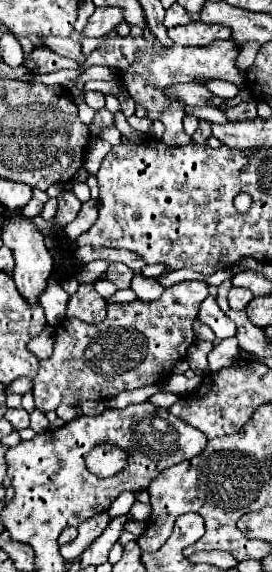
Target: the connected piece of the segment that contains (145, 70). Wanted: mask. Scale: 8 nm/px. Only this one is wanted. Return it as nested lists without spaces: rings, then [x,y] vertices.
[[[114,36],[114,38],[106,38],[86,60],[82,66],[78,66],[76,70],[60,70],[60,76],[64,76],[64,80],[72,80],[76,82],[80,78],[80,74],[90,68],[90,66],[108,66],[112,70],[118,72],[126,92],[132,96],[132,100],[138,106],[146,108],[146,116],[150,120],[160,120],[166,130],[162,136],[162,142],[168,146],[184,146],[190,144],[190,136],[184,132],[182,128],[182,118],[184,118],[184,102],[172,100],[170,96],[166,96],[166,88],[180,84],[180,82],[202,82],[202,80],[228,80],[228,82],[236,82],[238,86],[244,86],[246,78],[244,72],[240,72],[234,62],[238,56],[238,46],[232,40],[220,40],[220,42],[212,42],[210,46],[202,46],[202,48],[184,48],[178,44],[172,46],[162,46],[160,42],[148,42],[144,40],[144,36]]]

